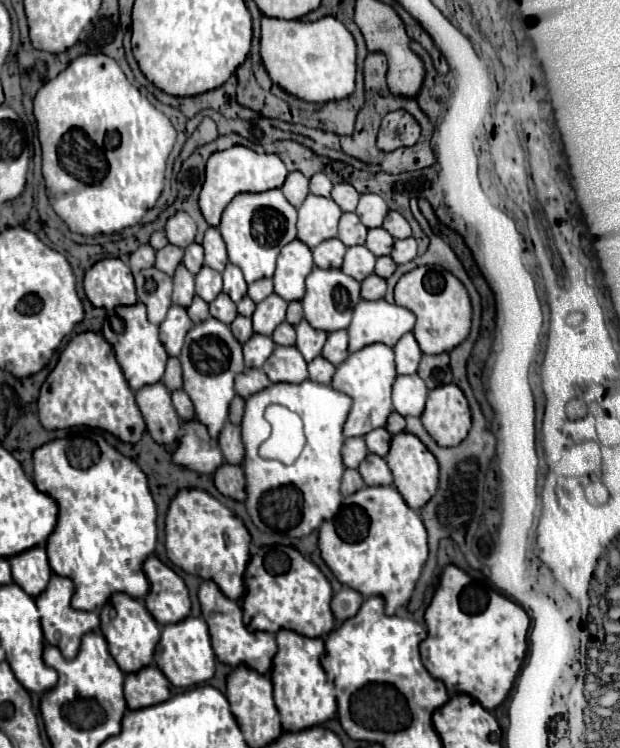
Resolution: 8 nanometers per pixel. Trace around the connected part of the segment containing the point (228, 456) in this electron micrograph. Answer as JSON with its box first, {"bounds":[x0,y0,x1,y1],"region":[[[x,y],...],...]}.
{"bounds":[219,423,245,465],"region":[[[227,423],[219,435],[219,447],[223,451],[223,457],[231,465],[241,465],[245,457],[245,445],[241,439],[241,427]]]}

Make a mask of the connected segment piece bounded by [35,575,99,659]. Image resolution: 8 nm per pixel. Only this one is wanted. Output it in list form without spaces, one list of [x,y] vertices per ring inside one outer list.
[[[53,575],[47,589],[35,597],[37,609],[41,613],[41,627],[43,627],[45,641],[49,645],[55,645],[67,659],[73,659],[79,653],[83,635],[87,635],[91,631],[99,631],[99,615],[95,611],[77,611],[71,607],[73,593],[75,593],[75,585],[69,577]]]

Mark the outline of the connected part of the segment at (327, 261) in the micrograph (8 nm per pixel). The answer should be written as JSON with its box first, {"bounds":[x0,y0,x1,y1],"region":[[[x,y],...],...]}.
{"bounds":[313,239,347,269],"region":[[[327,239],[313,249],[315,265],[321,269],[341,269],[347,247],[339,239]]]}

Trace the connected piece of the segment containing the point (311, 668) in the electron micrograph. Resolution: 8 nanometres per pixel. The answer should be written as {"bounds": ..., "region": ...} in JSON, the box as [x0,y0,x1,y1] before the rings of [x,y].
{"bounds":[271,629,337,731],"region":[[[281,629],[277,633],[277,645],[279,651],[273,659],[271,681],[273,681],[273,697],[281,715],[283,729],[299,731],[333,719],[337,713],[337,699],[335,699],[333,683],[327,679],[327,673],[319,663],[319,655],[325,651],[323,639],[311,639]]]}

